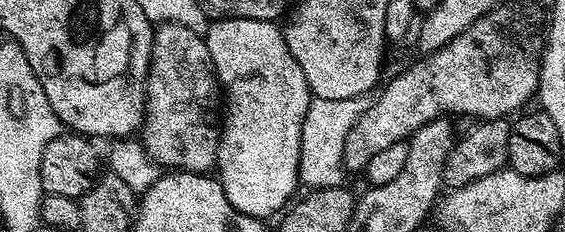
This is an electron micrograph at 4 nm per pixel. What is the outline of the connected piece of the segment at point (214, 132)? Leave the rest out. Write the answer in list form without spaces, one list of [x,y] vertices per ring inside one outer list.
[[[180,23],[159,24],[154,30],[150,70],[146,76],[146,116],[142,118],[140,130],[145,156],[170,171],[209,174],[218,164],[219,121],[218,72],[214,69],[212,55],[208,55],[205,36]]]

